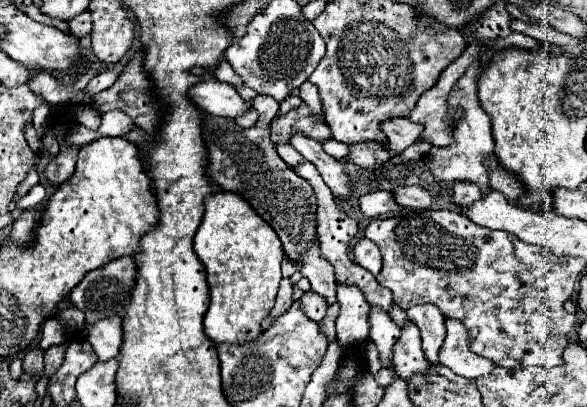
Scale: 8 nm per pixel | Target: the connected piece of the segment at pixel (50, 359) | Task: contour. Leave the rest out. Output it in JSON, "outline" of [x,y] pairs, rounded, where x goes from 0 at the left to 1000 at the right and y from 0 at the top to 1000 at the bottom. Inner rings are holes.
{"outline":[[[87,850],[77,860],[77,924],[87,924],[107,889],[111,850]]]}

